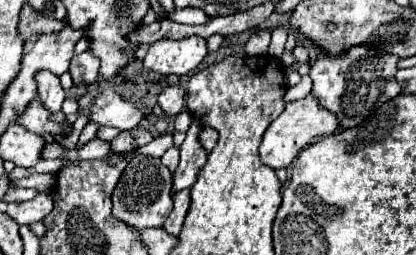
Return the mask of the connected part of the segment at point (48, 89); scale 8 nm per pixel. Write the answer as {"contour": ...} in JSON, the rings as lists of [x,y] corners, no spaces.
{"contour":[[[43,70],[37,74],[37,86],[39,86],[39,98],[43,102],[43,108],[51,114],[61,112],[65,92],[59,84],[59,78],[55,74],[49,74],[47,70]]]}

